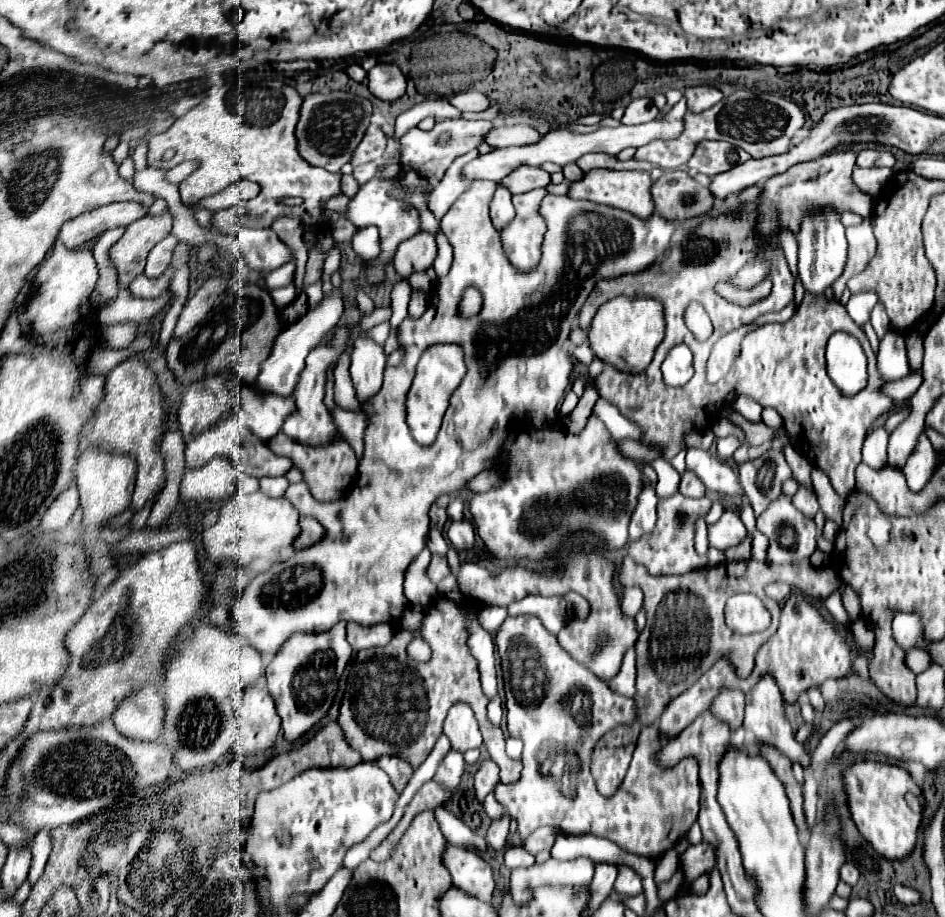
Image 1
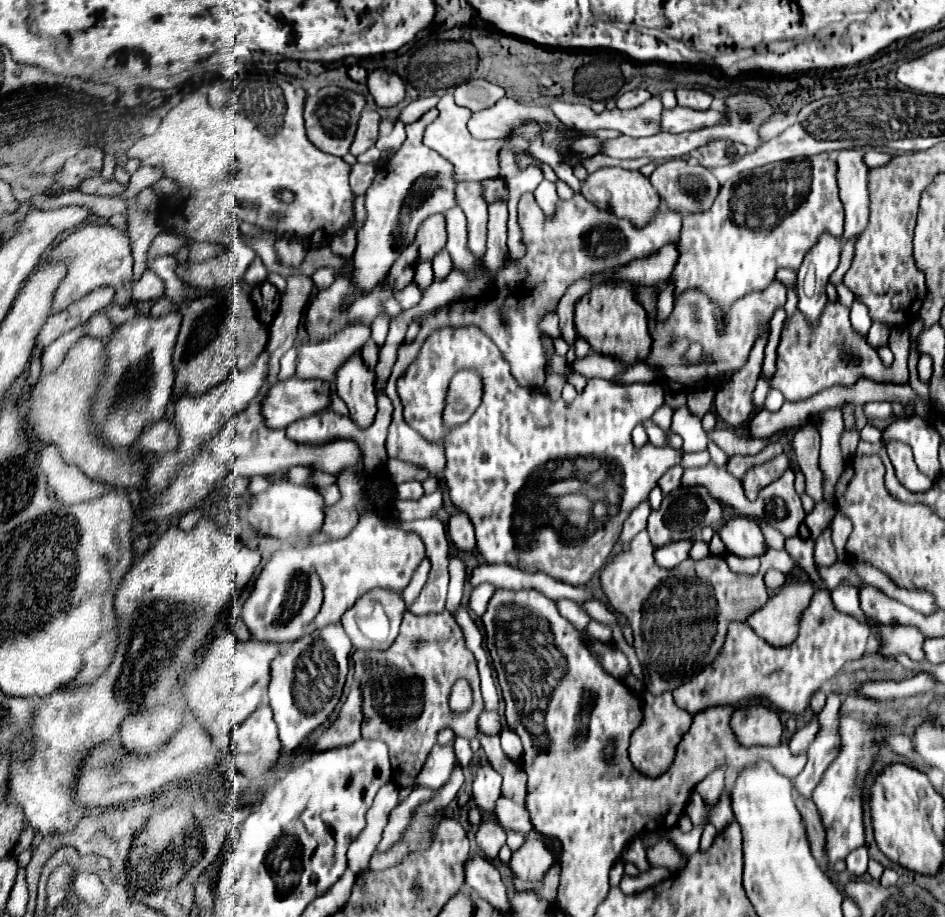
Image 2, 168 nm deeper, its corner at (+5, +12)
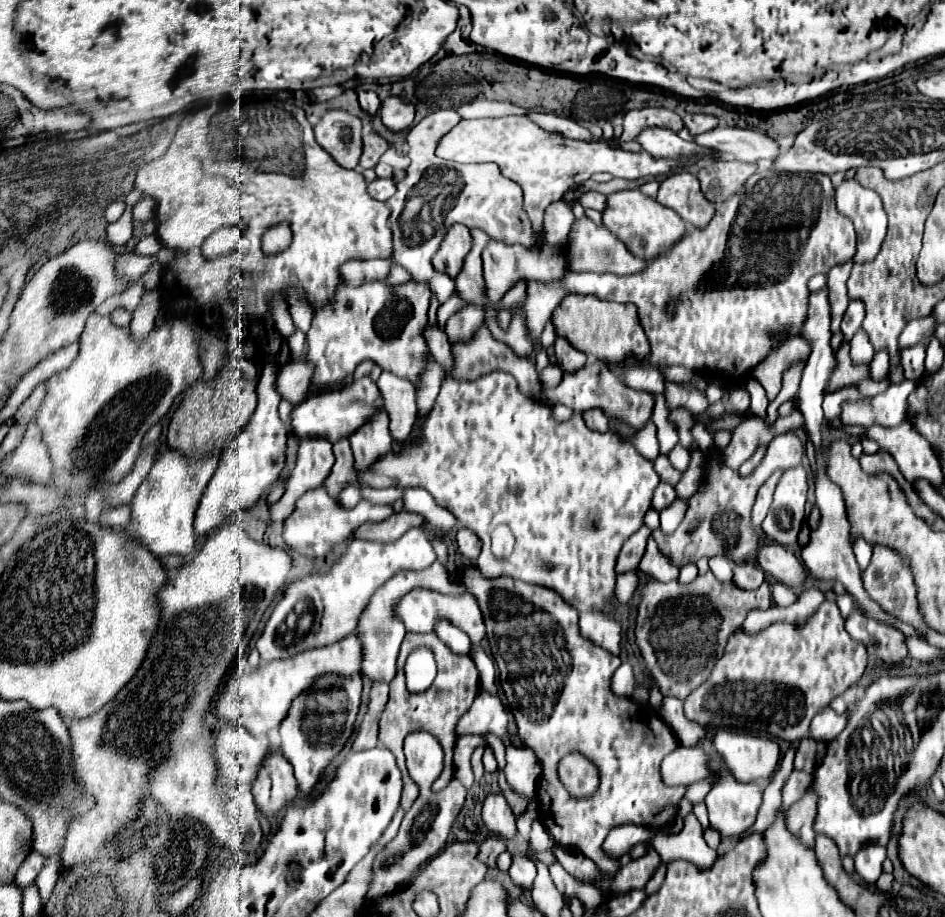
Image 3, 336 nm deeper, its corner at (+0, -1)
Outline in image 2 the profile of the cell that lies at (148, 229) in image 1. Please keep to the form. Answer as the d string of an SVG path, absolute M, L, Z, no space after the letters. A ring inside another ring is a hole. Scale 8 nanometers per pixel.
M88 224L88 226L78 228L76 232L72 232L68 238L64 238L60 244L56 244L50 250L48 262L56 262L56 260L64 260L66 266L68 266L68 272L54 292L52 314L62 312L72 302L76 302L82 296L86 296L88 292L92 292L94 288L100 288L100 286L120 288L120 286L124 286L126 282L132 280L130 238L114 226Z

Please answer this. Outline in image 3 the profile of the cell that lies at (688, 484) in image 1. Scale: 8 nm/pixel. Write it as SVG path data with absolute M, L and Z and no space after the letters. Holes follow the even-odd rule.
M663 481L663 483L659 483L659 487L655 489L655 495L653 495L653 509L661 511L661 509L665 509L667 505L671 505L675 499L677 499L675 487Z

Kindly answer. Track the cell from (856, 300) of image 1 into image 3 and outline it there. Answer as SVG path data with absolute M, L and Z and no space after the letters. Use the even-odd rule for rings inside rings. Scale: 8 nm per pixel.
M859 329L851 339L851 359L853 363L869 363L873 359L873 345L863 329Z

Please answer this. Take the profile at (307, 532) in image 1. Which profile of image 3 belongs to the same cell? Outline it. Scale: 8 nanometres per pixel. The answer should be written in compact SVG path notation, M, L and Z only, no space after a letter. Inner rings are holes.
M395 513L381 523L365 523L353 531L353 539L365 541L397 541L405 531L421 527L425 523L423 515L419 513Z

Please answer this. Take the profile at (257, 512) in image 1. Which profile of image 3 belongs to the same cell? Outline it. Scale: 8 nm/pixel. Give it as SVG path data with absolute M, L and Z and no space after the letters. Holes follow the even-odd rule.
M317 487L317 489L309 489L295 501L293 513L283 523L283 539L289 547L295 547L295 551L307 557L323 557L329 553L329 549L335 543L345 541L353 533L353 529L357 529L359 525L367 521L379 523L387 519L389 515L393 515L393 505L377 505L371 501L361 501L353 509L343 509L339 501L329 497L323 487Z

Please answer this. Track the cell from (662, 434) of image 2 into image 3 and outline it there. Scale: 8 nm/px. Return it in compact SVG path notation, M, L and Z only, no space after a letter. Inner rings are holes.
M677 445L677 447L673 447L671 451L669 451L669 461L671 461L671 465L673 467L677 467L677 469L687 469L687 465L689 465L689 451L685 449L685 447L681 447L681 445Z

